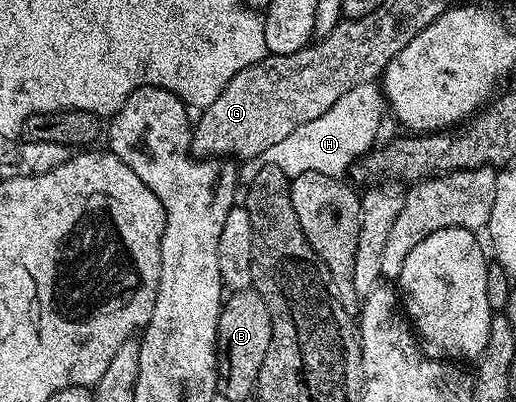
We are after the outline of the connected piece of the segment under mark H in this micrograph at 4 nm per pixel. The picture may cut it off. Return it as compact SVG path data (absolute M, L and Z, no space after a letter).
M376 82L360 83L343 93L327 113L299 125L295 133L283 137L279 145L271 145L264 153L264 162L279 165L279 169L291 177L308 171L344 176L345 167L346 171L352 168L361 156L373 150L384 115L387 115L387 104L382 88Z

